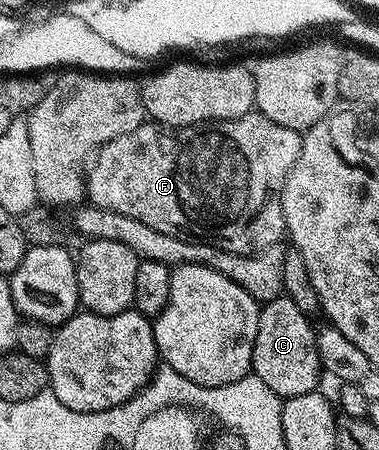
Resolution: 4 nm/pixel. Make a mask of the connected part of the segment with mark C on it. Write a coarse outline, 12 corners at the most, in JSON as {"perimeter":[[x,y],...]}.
{"perimeter":[[262,304],[251,371],[283,399],[320,386],[312,320]]}

